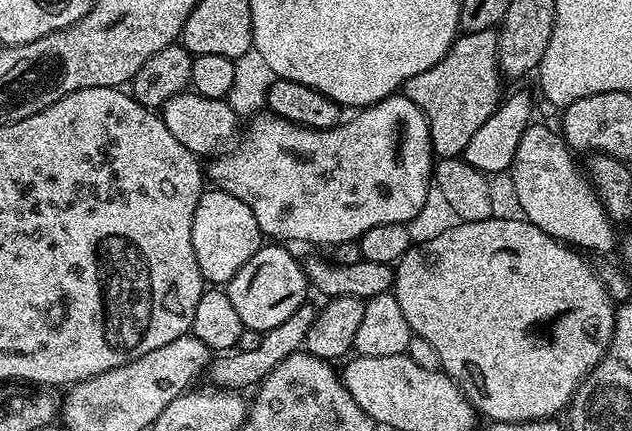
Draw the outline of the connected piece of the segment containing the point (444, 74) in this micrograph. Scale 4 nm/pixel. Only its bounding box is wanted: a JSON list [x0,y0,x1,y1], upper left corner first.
[401,29,504,159]

